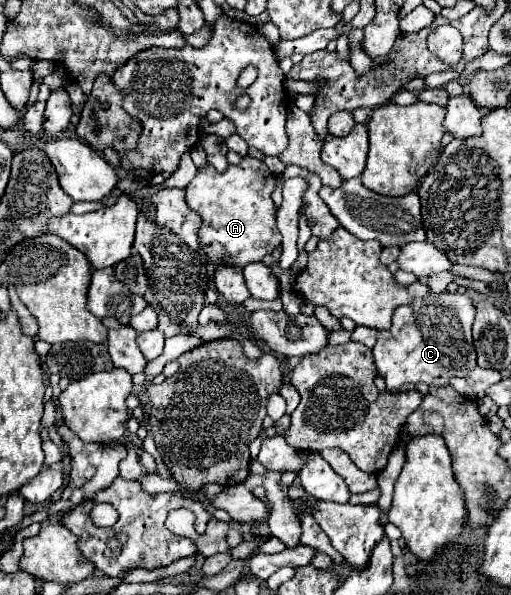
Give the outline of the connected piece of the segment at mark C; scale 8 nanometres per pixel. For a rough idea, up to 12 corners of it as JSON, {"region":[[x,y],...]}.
{"region":[[473,302],[399,306],[373,346],[389,390],[477,366]]}

